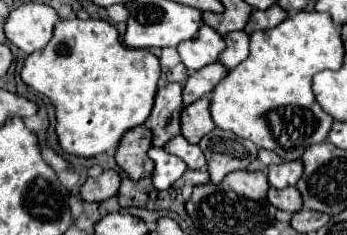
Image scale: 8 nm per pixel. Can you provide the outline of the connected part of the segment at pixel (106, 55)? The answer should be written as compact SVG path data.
M93 18L59 20L55 24L55 34L51 42L43 50L27 56L21 70L21 78L25 80L25 84L29 84L39 94L49 96L49 100L53 102L57 110L57 136L61 148L67 154L77 154L85 158L103 154L107 150L115 150L127 130L141 126L147 120L157 94L159 76L159 58L151 50L127 48L119 40L119 30L113 24L109 24L107 20Z

